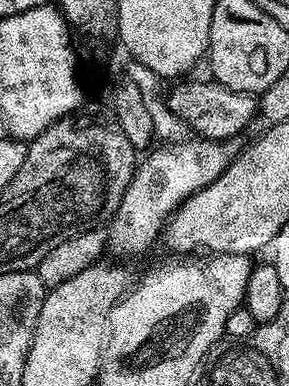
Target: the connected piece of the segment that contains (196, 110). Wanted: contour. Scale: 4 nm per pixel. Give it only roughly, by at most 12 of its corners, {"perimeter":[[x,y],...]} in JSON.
{"perimeter":[[184,79],[166,104],[203,140],[253,124],[255,94]]}

